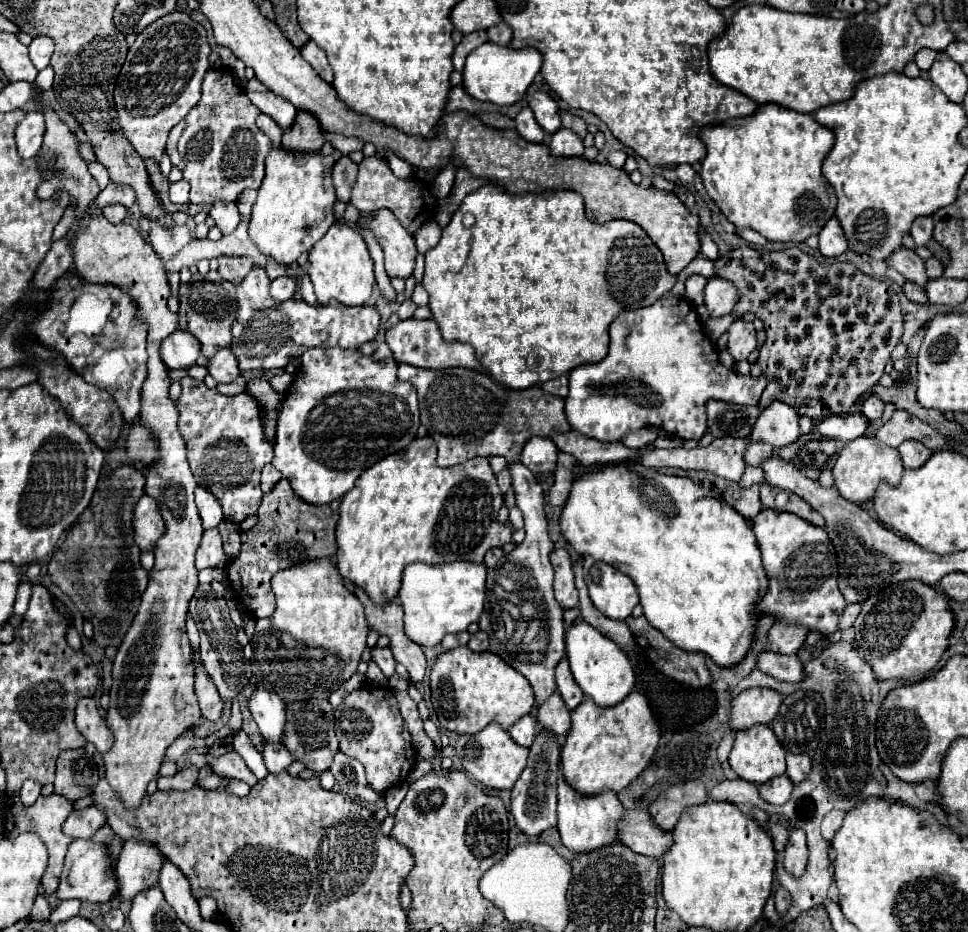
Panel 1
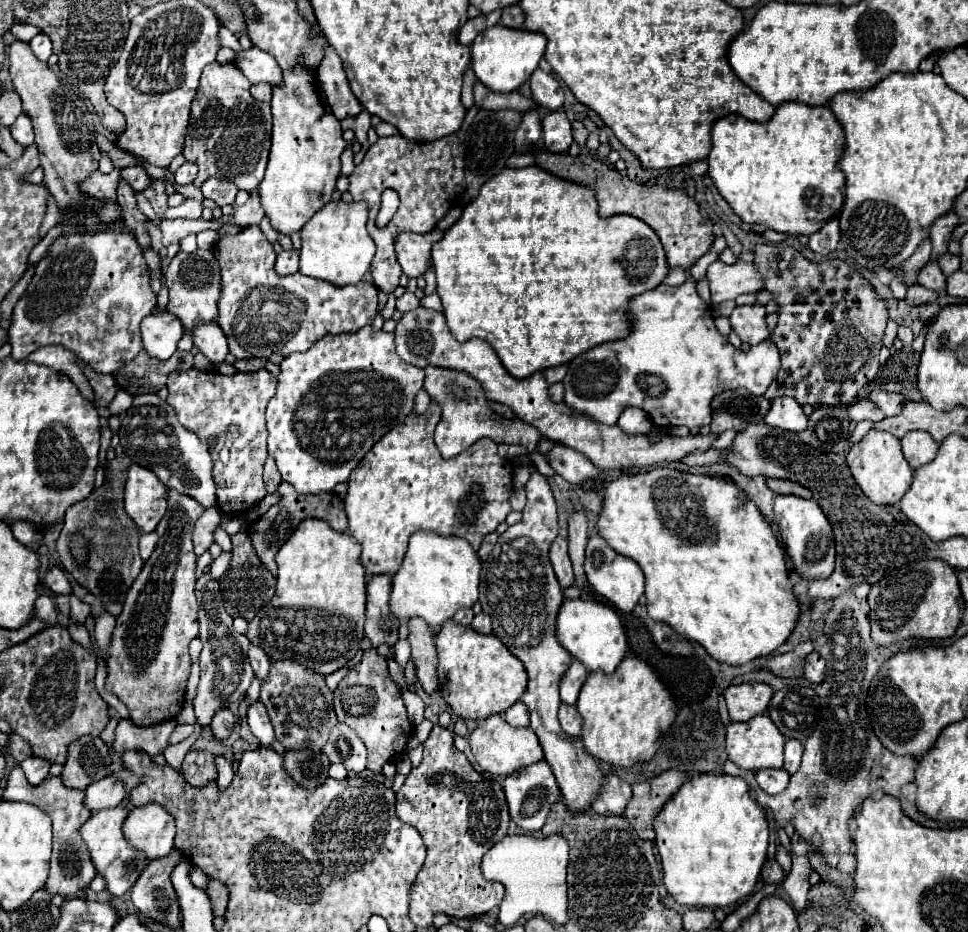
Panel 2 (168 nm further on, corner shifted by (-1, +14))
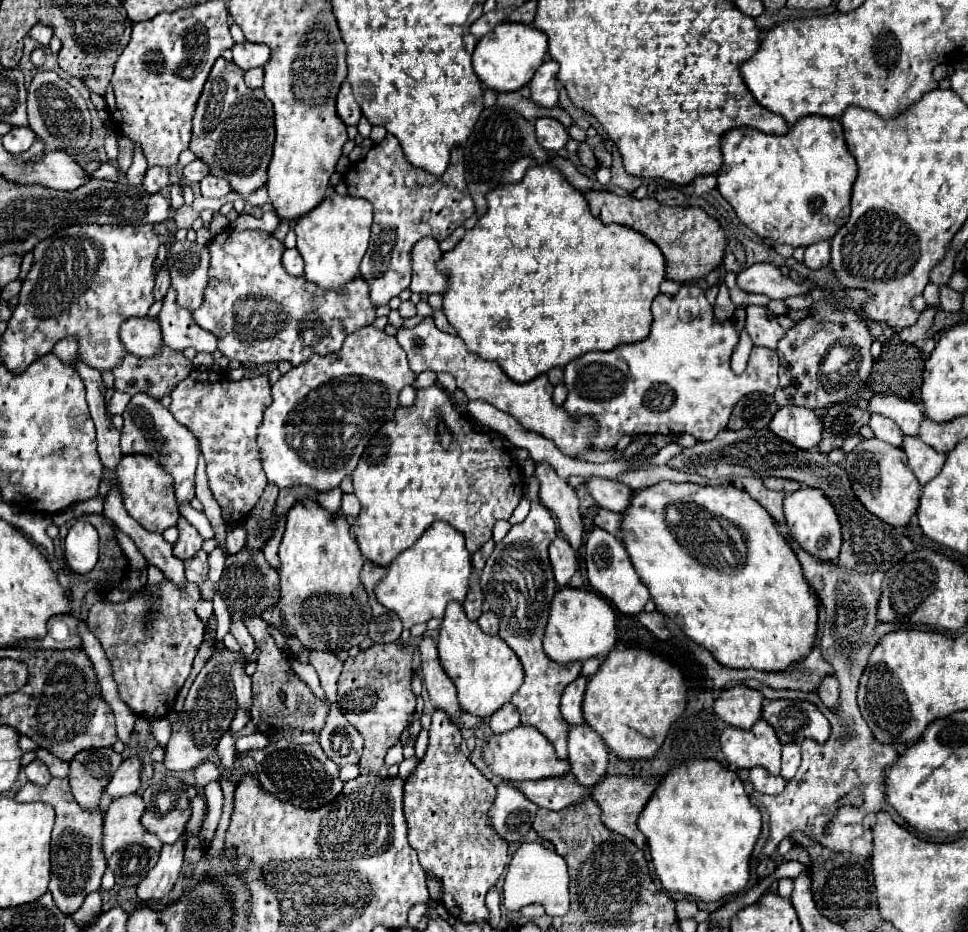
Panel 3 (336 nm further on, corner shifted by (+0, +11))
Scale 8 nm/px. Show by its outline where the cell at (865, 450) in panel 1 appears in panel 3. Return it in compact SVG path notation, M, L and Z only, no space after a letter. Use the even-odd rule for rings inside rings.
M872 437L862 439L844 461L844 469L848 473L848 479L852 483L852 489L856 497L866 505L870 513L880 517L892 527L908 525L910 517L916 513L918 497L920 497L920 483L906 465L906 457L900 447L886 445L884 441Z

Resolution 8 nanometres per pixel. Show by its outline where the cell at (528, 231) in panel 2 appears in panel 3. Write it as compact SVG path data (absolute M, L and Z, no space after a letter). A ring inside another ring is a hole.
M550 165L528 167L522 181L512 185L498 185L486 195L486 201L488 201L488 211L478 219L476 227L468 229L464 239L454 249L442 253L442 257L436 263L438 269L446 275L446 291L442 293L442 311L448 317L450 325L456 329L458 337L464 341L466 349L480 355L482 359L496 361L512 381L526 383L542 373L548 373L552 367L568 365L572 359L588 351L610 351L622 343L636 343L648 337L652 325L650 303L658 295L658 287L666 277L662 251L648 237L636 233L636 229L628 229L626 225L618 225L618 223L602 225L602 221L598 221L598 217L590 213L590 207L582 197L582 193L574 189L566 181L566 177Z

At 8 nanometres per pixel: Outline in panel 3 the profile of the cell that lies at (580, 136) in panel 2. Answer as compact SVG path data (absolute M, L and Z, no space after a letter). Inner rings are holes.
M586 141L578 143L578 157L580 157L582 165L592 167L592 169L596 169L596 167L598 167L598 161L596 161L596 157L594 157L594 153L592 153L592 149L588 147L588 143L586 143Z

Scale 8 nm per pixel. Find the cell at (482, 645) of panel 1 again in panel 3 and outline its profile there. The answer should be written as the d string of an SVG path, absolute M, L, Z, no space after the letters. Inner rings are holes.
M482 613L482 617L478 619L478 625L480 625L480 629L484 631L484 633L488 633L488 635L496 635L498 633L498 619L496 619L496 615L494 613Z

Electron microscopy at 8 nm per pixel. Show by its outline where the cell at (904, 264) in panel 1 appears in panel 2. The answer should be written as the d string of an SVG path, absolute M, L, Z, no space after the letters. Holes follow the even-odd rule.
M929 262L921 272L919 272L919 284L935 290L935 292L945 292L947 286L947 276L941 272L941 268L935 262Z

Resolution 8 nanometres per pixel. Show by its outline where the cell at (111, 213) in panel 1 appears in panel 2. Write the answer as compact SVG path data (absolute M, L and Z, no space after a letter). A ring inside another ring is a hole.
M115 168L109 176L101 174L101 172L93 172L87 176L87 180L83 180L79 184L79 190L83 194L95 196L95 198L103 198L103 200L115 200L115 188L117 188L117 180L119 180L119 170Z

